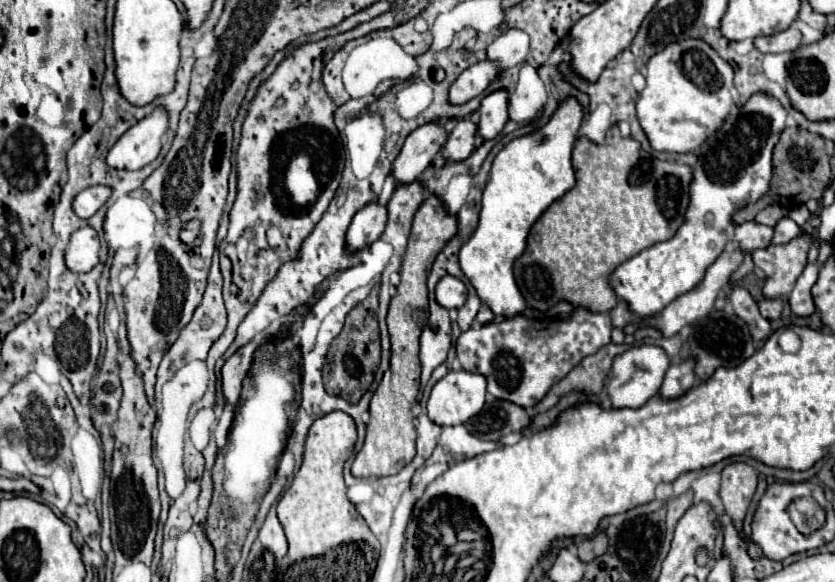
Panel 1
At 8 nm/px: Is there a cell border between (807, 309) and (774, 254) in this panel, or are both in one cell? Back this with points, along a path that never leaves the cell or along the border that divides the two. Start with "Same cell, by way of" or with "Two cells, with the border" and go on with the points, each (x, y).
Two cells, with the border (787, 298), (788, 294), (791, 294), (799, 275), (807, 266), (808, 252), (811, 246)

